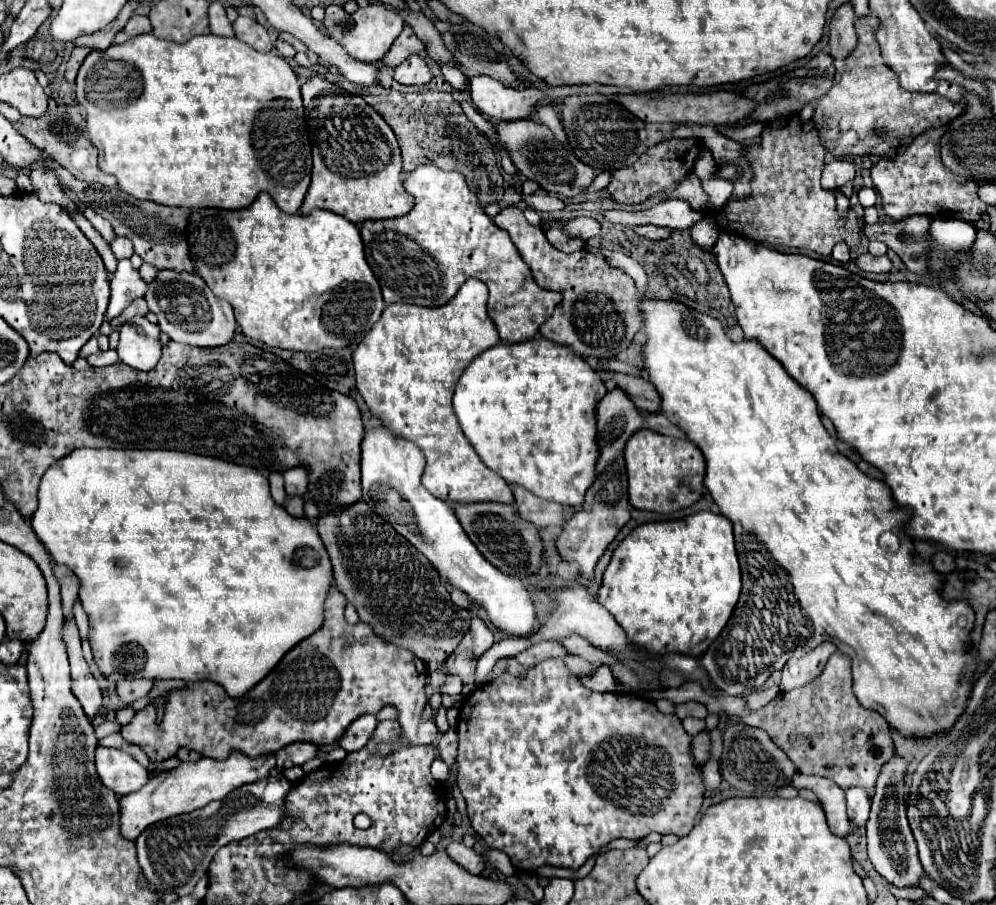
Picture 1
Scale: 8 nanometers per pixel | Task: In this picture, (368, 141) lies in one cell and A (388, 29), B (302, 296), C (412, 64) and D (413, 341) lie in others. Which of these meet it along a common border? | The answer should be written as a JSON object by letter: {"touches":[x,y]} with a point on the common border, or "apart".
{"A":"apart","B":{"touches":[332,212]},"C":"apart","D":"apart"}

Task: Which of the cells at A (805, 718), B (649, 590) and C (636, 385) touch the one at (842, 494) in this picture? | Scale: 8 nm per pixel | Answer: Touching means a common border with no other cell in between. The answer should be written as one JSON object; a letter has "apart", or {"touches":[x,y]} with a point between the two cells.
{"A":{"touches":[857,696]},"B":{"touches":[741,578]},"C":{"touches":[655,389]}}

